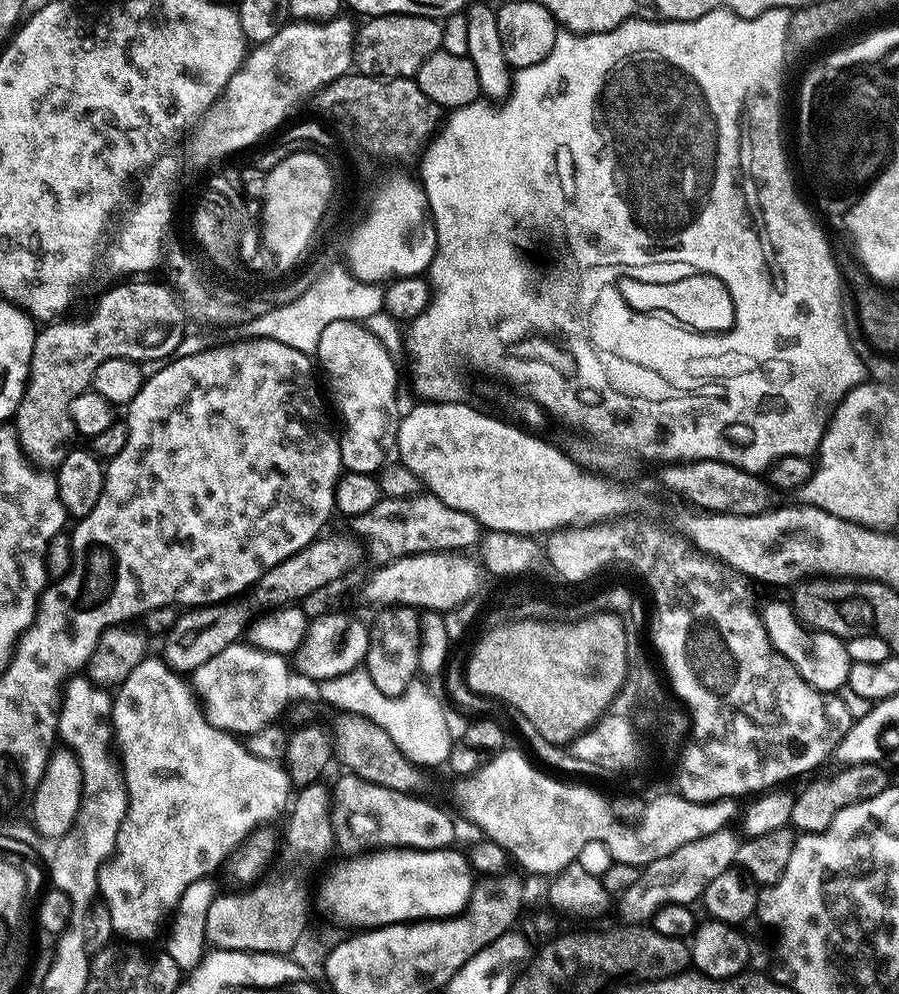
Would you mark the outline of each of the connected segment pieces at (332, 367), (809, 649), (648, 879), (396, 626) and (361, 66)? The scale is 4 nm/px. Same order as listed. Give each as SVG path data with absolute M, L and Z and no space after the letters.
M355 320L330 322L322 330L322 338L318 338L314 356L344 419L344 433L341 431L338 436L341 465L349 472L379 473L389 463L396 446L398 411L393 357L368 333L367 327Z
M768 604L762 610L764 630L768 635L768 643L779 656L784 656L796 667L800 677L820 692L839 693L848 682L848 670L852 661L848 659L844 640L833 633L809 631L792 612L791 607L784 604Z
M727 827L714 834L706 834L694 842L686 842L686 846L678 846L678 850L674 850L674 854L670 854L666 858L658 858L654 862L645 864L642 871L637 875L641 876L620 896L620 912L624 915L623 923L644 924L651 921L659 908L667 904L695 905L695 900L697 903L703 897L706 886L710 886L710 882L714 882L714 878L718 878L718 874L729 871L735 865L740 840L737 835L735 837L731 832L732 830Z
M384 606L379 609L376 621L371 621L368 637L370 646L366 650L363 667L370 674L374 686L382 690L387 696L400 696L417 679L420 667L418 666L418 650L420 649L420 612L415 608L403 606Z
M395 12L365 19L363 23L356 33L354 53L354 64L361 76L412 78L430 54L441 51L444 25L437 17Z

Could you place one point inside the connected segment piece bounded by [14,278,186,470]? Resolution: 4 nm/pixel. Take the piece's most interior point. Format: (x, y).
(141, 321)

